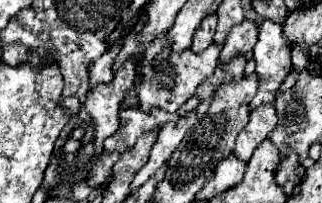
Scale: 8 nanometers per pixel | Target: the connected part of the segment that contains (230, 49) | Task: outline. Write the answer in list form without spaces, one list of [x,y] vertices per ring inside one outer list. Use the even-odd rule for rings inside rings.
[[[244,20],[236,28],[232,28],[232,34],[226,38],[226,44],[220,52],[220,64],[228,64],[236,56],[252,52],[254,44],[256,44],[256,34],[258,34],[256,24],[248,22],[248,20]]]

